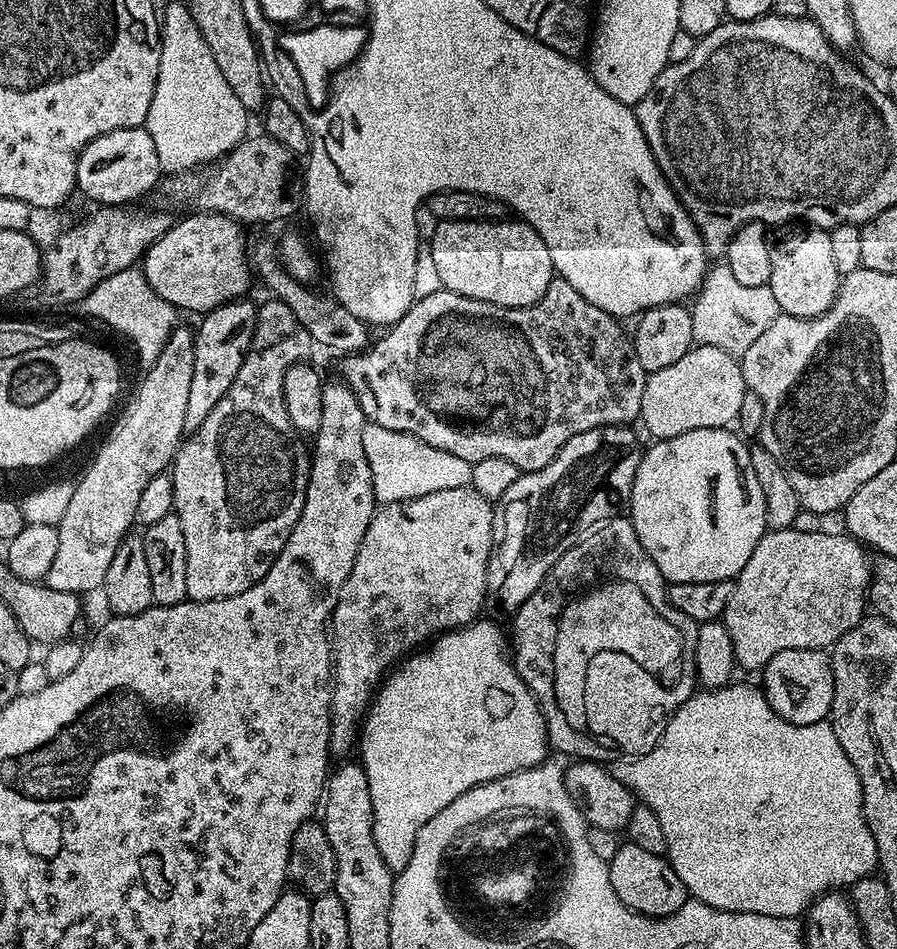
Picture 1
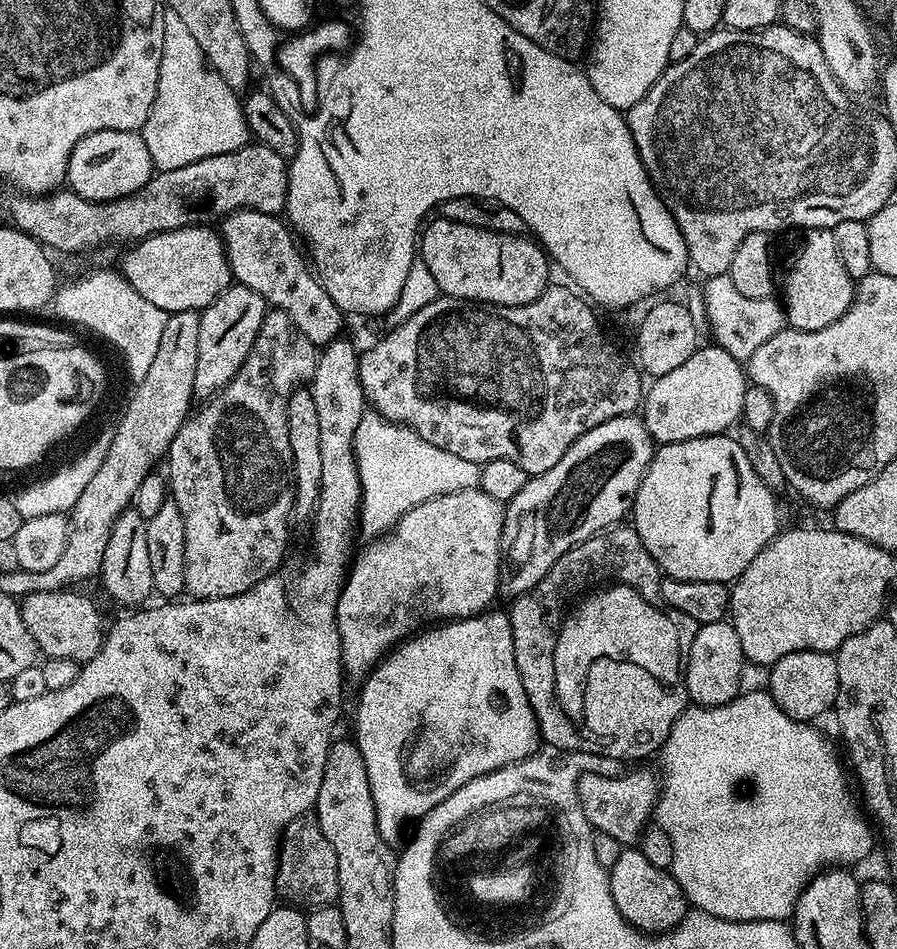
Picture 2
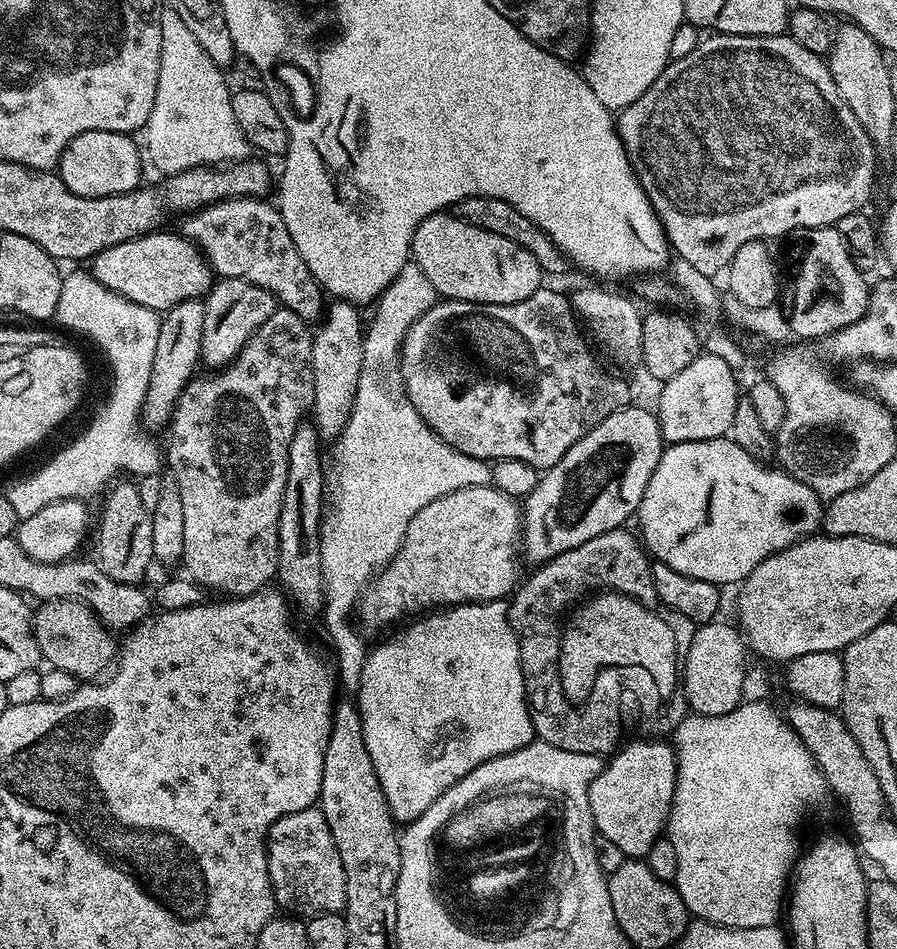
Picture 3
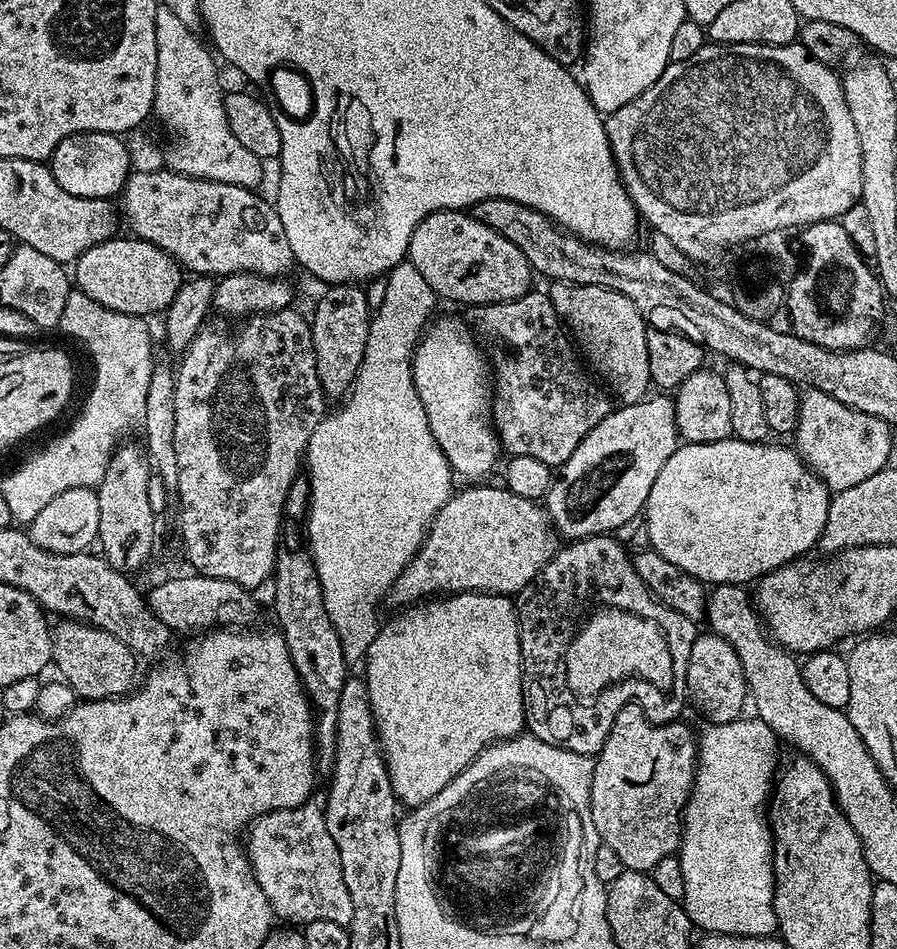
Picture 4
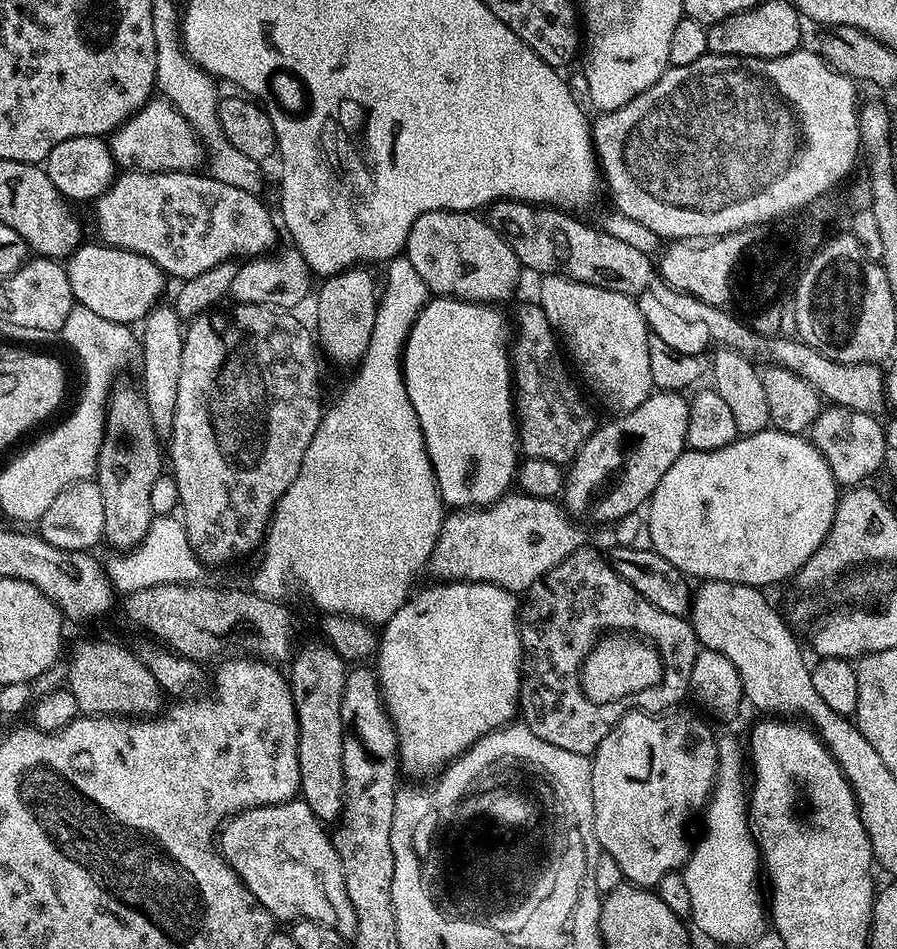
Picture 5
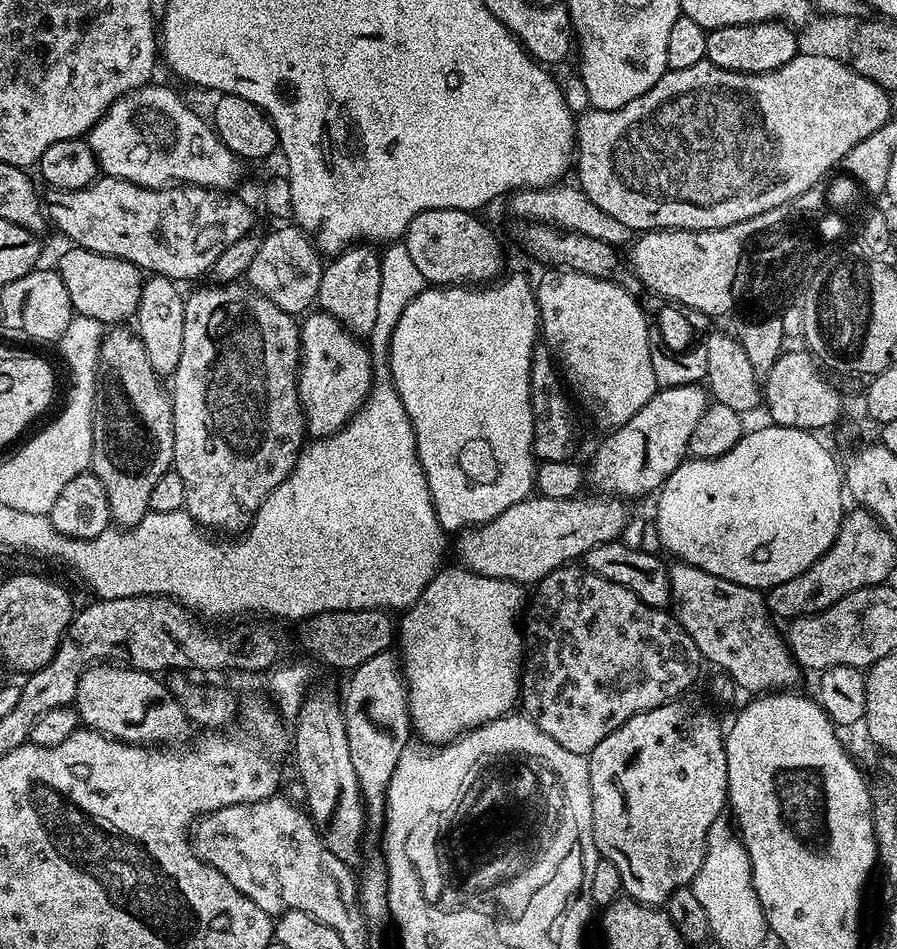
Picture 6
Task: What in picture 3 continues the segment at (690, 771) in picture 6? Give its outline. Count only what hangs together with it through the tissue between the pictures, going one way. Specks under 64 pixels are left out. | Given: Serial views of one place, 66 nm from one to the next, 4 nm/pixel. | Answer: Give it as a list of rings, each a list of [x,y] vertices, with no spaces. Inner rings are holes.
[[[660,738],[643,739],[617,747],[611,753],[612,761],[590,782],[590,814],[596,831],[619,846],[626,858],[647,857],[654,842],[661,839],[676,789],[675,747]]]

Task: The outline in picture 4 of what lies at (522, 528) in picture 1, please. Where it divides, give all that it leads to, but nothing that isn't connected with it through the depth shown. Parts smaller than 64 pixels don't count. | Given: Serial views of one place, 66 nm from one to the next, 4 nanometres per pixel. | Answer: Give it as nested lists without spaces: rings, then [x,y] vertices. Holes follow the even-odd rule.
[[[649,395],[634,404],[624,404],[608,413],[582,442],[566,458],[564,464],[559,465],[558,475],[553,479],[548,495],[542,504],[548,513],[549,521],[557,533],[565,541],[586,540],[589,536],[603,536],[615,533],[615,528],[624,528],[632,519],[643,513],[644,505],[650,498],[650,486],[658,479],[662,466],[666,466],[666,458],[674,454],[678,447],[678,433],[676,430],[676,415],[674,403],[667,395]]]

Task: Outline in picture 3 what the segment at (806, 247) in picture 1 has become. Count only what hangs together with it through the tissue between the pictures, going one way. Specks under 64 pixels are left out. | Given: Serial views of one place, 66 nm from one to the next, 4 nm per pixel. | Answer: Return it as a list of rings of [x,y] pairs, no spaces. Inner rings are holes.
[[[834,226],[827,228],[809,228],[808,249],[804,252],[804,261],[800,264],[800,273],[796,276],[796,293],[792,296],[792,308],[790,312],[793,337],[801,336],[804,340],[816,340],[827,338],[832,333],[858,322],[868,313],[868,297],[870,295],[870,284],[867,284],[865,273],[854,266],[854,258],[838,230]]]

